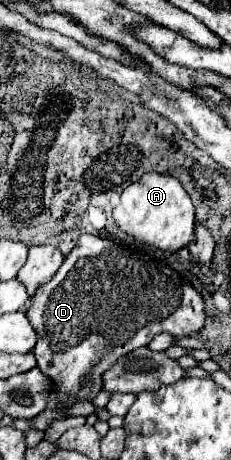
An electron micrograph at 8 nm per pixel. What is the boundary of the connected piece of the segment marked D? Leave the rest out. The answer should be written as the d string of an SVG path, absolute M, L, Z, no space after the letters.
M81 234L77 246L69 252L55 276L35 290L25 314L37 332L37 344L33 350L37 368L53 382L47 410L37 414L31 424L31 428L39 432L45 432L53 420L63 420L63 410L75 402L91 402L101 392L105 370L109 370L117 358L147 346L153 336L161 332L169 332L177 338L191 336L205 326L207 318L203 296L179 272L173 272L169 266L143 262L125 244L93 234Z

